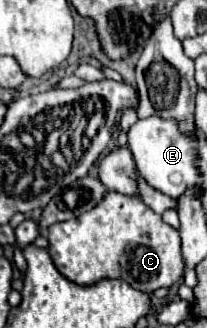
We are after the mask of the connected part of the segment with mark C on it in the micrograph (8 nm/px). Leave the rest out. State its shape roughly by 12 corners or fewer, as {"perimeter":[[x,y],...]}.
{"perimeter":[[109,192],[49,226],[57,270],[153,294],[183,276],[179,232]]}

